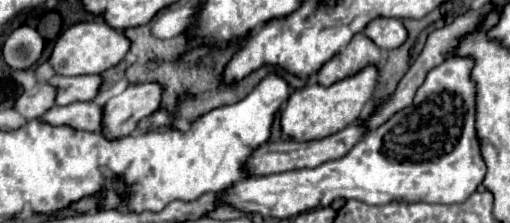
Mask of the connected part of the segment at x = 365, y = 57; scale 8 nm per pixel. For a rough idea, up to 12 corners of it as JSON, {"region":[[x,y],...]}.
{"region":[[364,34],[326,62],[316,74],[332,86],[380,62],[380,48]]}

